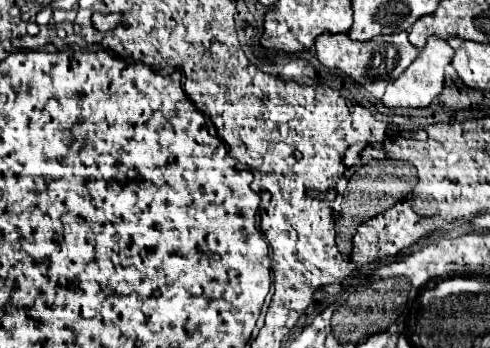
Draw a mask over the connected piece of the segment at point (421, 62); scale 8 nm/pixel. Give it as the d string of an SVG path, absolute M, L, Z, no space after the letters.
M432 36L426 46L420 50L418 58L394 80L388 84L386 94L382 96L382 102L390 108L394 106L414 106L414 108L424 108L432 104L432 100L442 92L444 88L444 72L450 60L454 58L454 48L448 44L448 40Z

